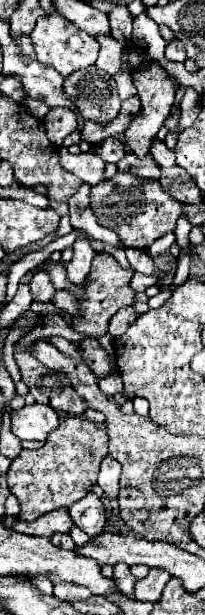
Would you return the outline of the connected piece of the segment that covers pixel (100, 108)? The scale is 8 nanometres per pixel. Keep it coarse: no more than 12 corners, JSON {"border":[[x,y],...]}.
{"border":[[96,66],[66,78],[84,120],[108,124],[120,110],[114,78]]}

